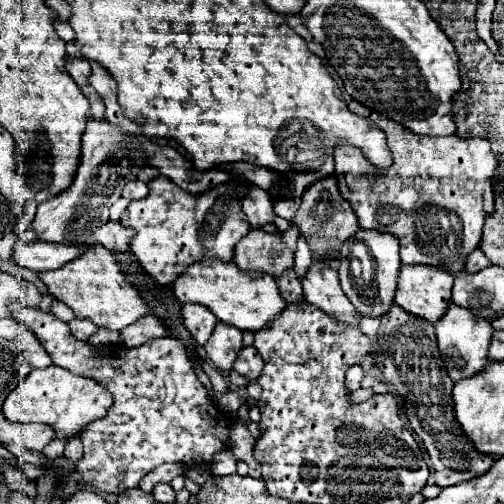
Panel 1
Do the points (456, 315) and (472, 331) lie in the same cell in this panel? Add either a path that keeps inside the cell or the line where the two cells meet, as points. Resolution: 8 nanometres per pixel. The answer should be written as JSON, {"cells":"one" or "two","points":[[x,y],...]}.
{"cells":"one","points":[[463,324]]}

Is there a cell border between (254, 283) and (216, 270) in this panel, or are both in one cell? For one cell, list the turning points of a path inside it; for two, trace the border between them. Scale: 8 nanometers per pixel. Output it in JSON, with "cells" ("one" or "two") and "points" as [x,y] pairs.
{"cells":"one","points":[[236,276]]}

